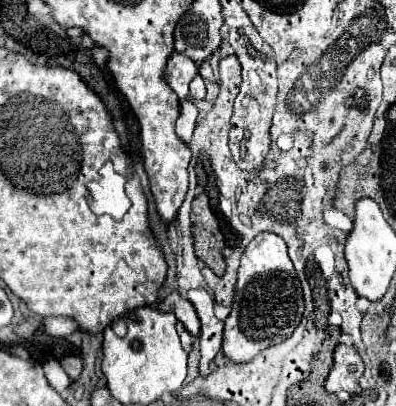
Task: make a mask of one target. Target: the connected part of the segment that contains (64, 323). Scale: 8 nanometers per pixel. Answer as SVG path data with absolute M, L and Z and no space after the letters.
M46 317L43 320L43 329L52 337L63 338L74 333L78 325L66 317Z

